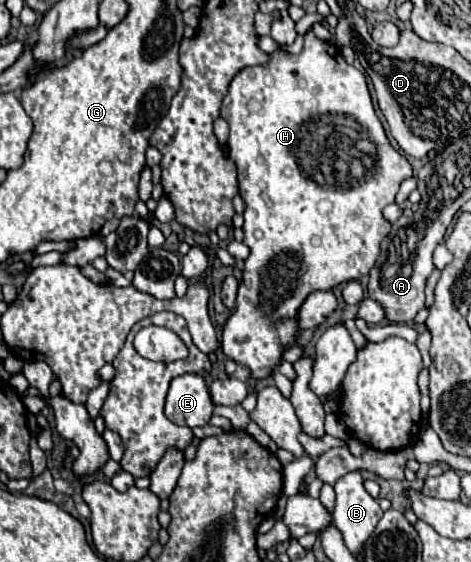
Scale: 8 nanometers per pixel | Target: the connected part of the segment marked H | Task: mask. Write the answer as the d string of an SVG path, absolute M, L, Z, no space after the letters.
M309 28L305 34L305 42L303 42L303 50L295 56L283 50L275 50L269 54L269 62L265 66L251 66L251 68L243 68L229 84L229 92L223 98L223 106L221 106L221 118L229 124L229 140L227 140L227 150L229 150L229 158L235 162L237 166L237 180L239 180L239 194L245 200L245 212L243 212L243 244L249 246L251 254L247 256L245 264L243 264L243 280L239 282L239 292L237 292L237 306L235 312L231 314L231 318L227 320L225 328L223 328L223 340L221 340L221 350L223 356L229 360L235 360L237 364L243 364L249 368L249 378L255 382L267 380L271 378L271 374L277 370L277 366L283 360L283 352L287 348L291 348L299 334L301 328L297 326L297 306L301 306L301 302L305 302L305 298L315 292L315 290L331 290L343 282L351 282L361 278L363 274L369 274L369 270L375 266L375 260L379 256L379 246L381 240L389 234L391 224L383 218L383 208L391 202L395 202L395 194L399 190L401 180L413 176L411 172L411 164L407 162L407 158L403 154L399 154L387 140L385 130L381 126L381 120L377 118L375 110L373 110L373 102L371 102L371 94L369 94L369 86L367 86L367 78L355 68L349 66L339 48L319 40L313 30Z

